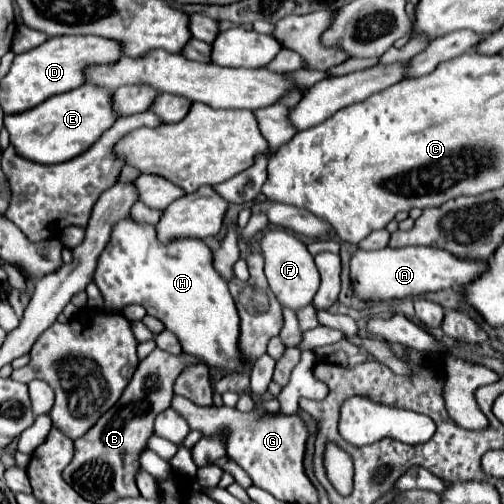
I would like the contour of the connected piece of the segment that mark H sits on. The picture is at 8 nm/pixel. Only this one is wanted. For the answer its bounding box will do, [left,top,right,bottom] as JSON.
[93,219,247,375]

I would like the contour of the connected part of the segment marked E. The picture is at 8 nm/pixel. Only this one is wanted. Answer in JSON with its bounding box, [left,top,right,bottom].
[5,85,117,165]

